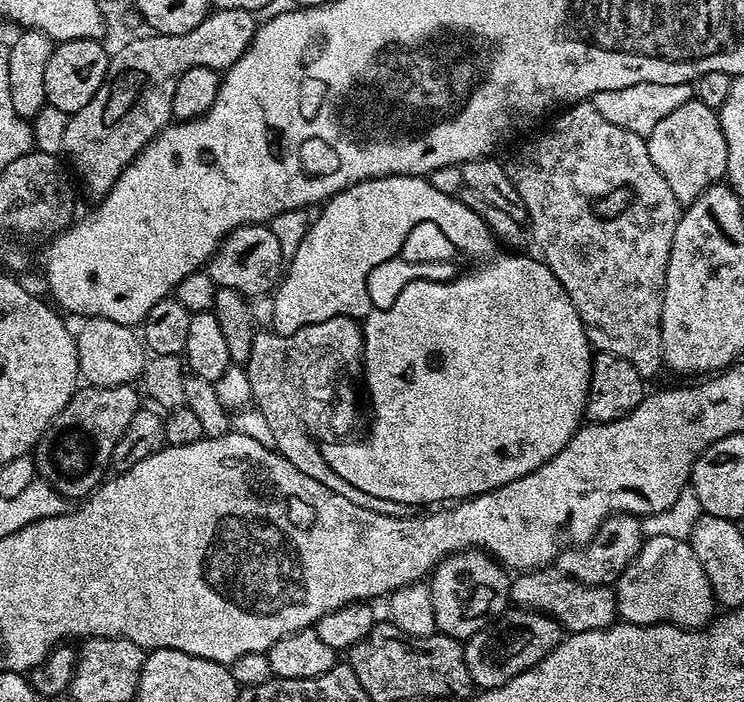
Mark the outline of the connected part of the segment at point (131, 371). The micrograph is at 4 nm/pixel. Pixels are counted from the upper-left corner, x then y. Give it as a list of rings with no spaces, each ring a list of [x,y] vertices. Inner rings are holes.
[[[93,316],[85,319],[84,324],[75,333],[78,346],[78,366],[85,385],[94,388],[109,388],[119,384],[132,384],[139,381],[146,363],[146,349],[141,337],[136,336],[131,327],[106,318]]]

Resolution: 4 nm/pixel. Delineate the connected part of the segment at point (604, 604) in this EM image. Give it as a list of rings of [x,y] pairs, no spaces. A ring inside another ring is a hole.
[[[555,566],[534,568],[511,577],[510,600],[513,605],[539,610],[552,616],[565,633],[589,632],[611,628],[617,623],[615,587],[599,584],[590,586],[570,578],[562,569]]]

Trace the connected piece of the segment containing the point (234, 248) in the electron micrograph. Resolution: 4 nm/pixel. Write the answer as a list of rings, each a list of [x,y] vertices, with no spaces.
[[[244,224],[235,228],[228,233],[206,265],[217,288],[237,288],[243,296],[249,298],[271,293],[279,285],[285,268],[282,246],[268,224]]]

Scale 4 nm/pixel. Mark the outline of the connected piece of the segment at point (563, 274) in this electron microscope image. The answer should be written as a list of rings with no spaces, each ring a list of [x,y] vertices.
[[[577,102],[561,112],[545,132],[526,141],[506,160],[508,177],[522,198],[523,211],[528,212],[531,239],[540,247],[539,255],[548,269],[562,282],[570,302],[574,302],[588,343],[596,352],[626,358],[640,376],[651,378],[664,364],[662,302],[666,266],[682,206],[666,186],[658,166],[650,162],[645,137],[606,122],[590,102]]]

